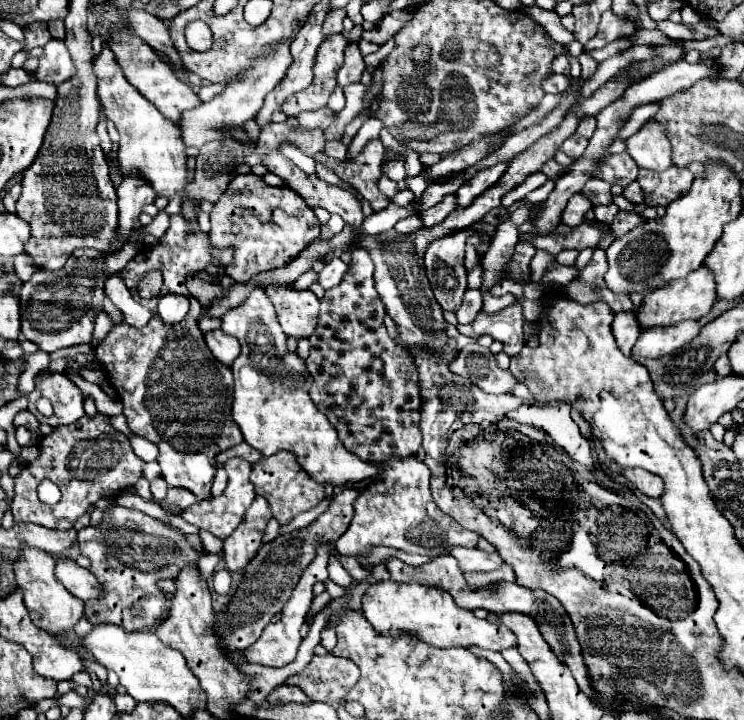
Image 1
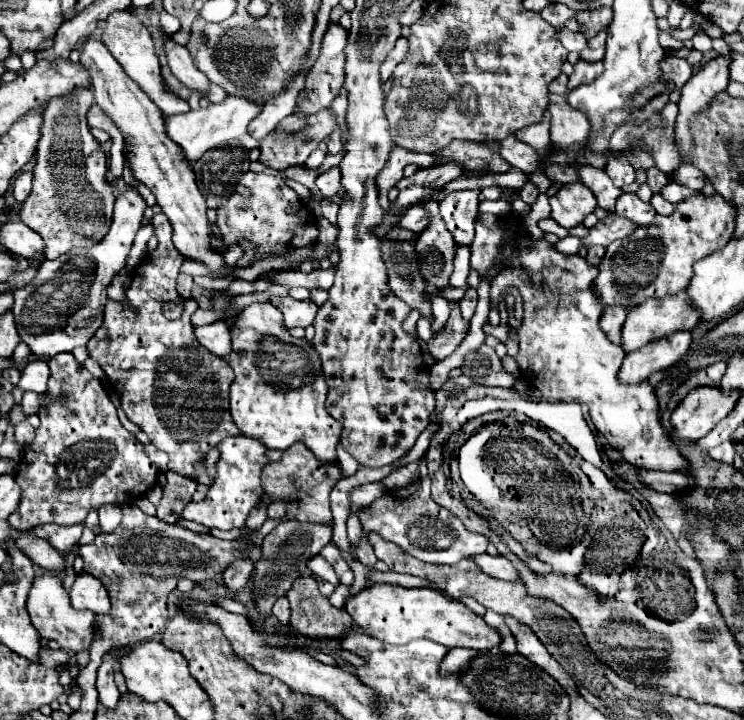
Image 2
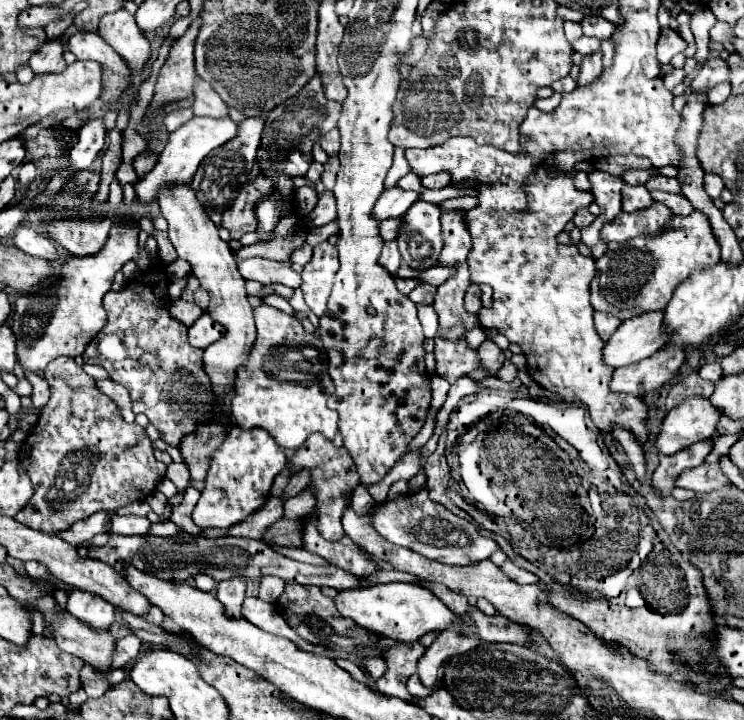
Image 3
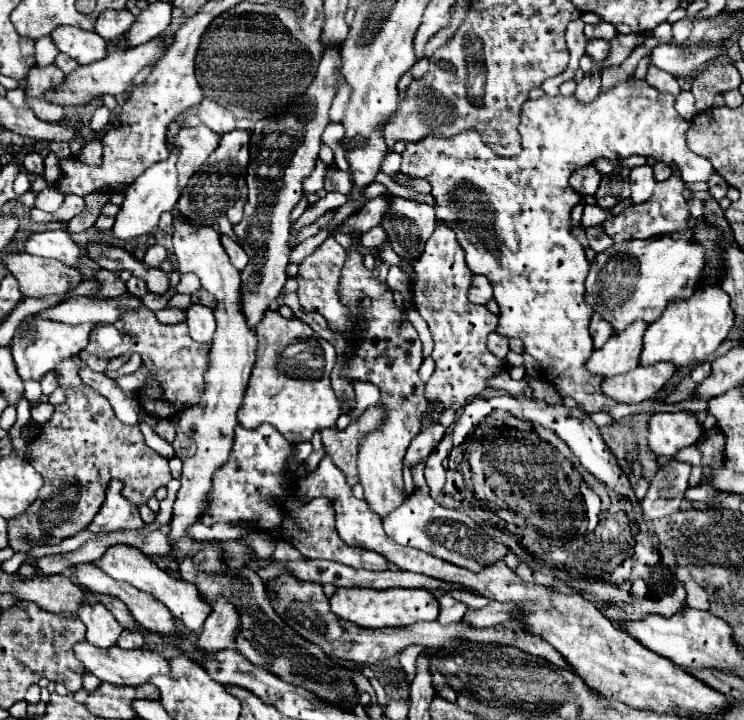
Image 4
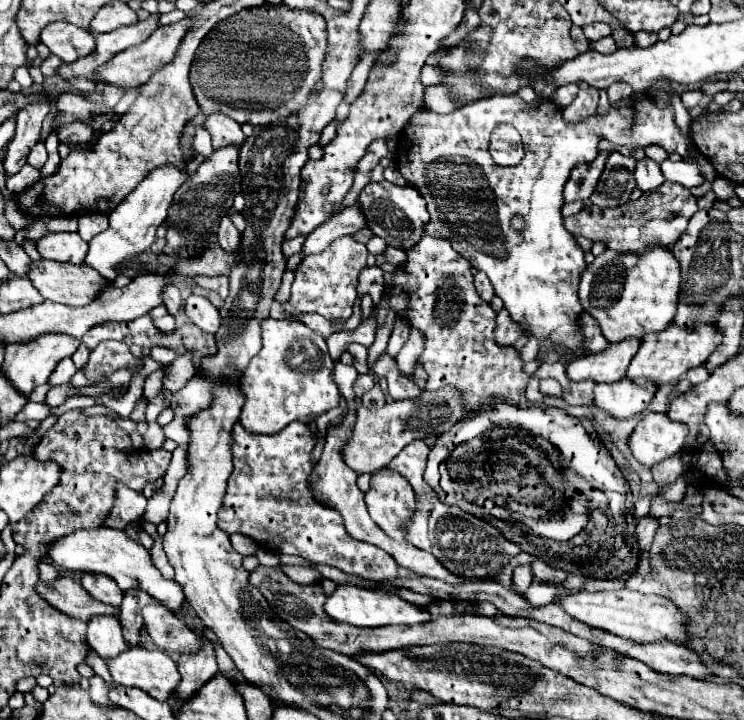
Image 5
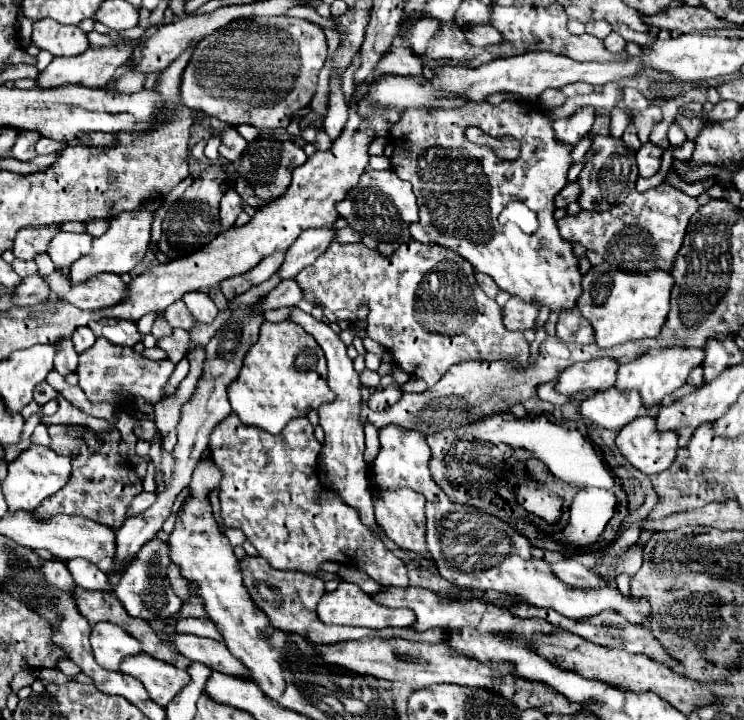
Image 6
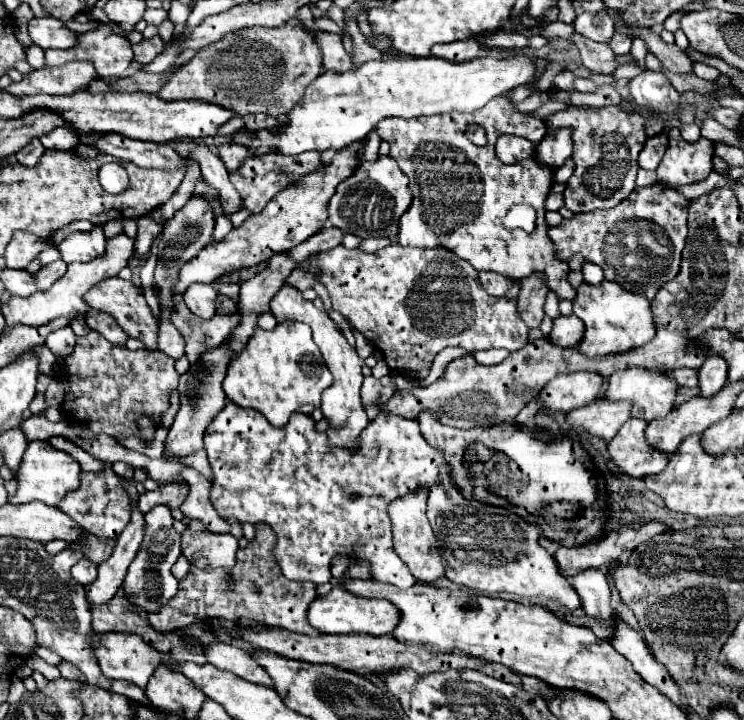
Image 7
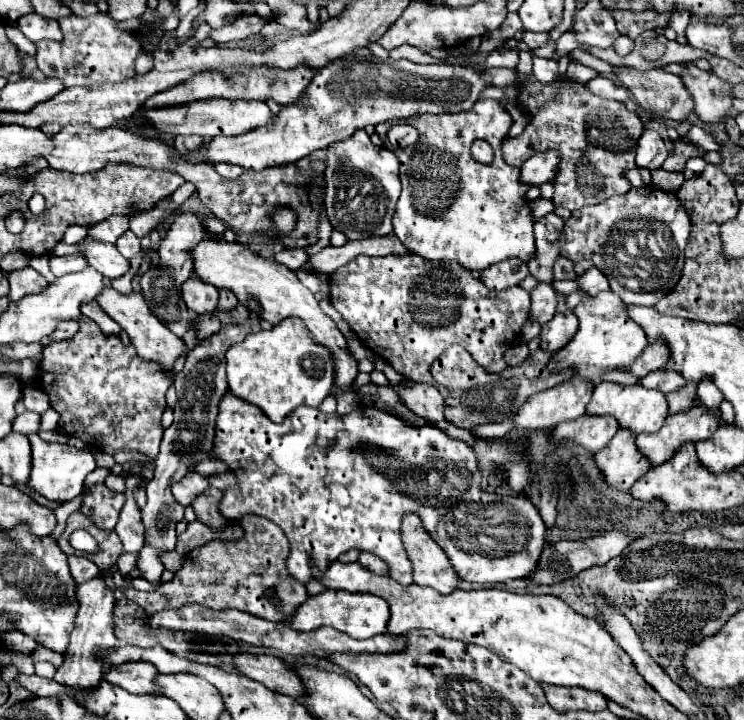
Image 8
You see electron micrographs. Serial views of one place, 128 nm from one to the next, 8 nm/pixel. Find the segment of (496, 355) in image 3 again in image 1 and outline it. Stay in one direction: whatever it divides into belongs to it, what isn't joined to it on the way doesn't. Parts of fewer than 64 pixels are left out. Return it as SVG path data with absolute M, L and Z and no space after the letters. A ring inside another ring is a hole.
M460 352L458 358L452 362L450 370L462 378L472 380L480 390L488 394L504 394L510 392L516 384L508 370L500 370L494 362L494 356L488 354L474 354L474 352Z

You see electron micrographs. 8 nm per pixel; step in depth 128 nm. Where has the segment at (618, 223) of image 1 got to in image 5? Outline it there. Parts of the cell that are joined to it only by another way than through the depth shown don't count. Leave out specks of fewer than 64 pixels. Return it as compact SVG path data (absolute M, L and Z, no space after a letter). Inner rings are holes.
M644 158L644 160L636 162L634 178L636 178L636 186L642 192L652 192L652 190L656 190L656 186L660 186L664 182L660 166L650 158Z

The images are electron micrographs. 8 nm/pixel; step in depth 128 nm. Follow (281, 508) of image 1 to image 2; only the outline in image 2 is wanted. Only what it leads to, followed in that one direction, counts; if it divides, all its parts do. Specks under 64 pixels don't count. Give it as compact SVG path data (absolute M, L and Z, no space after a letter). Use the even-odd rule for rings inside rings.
M292 444L288 450L282 452L282 458L278 462L270 462L264 466L262 474L262 488L264 494L268 494L272 500L282 500L288 504L286 516L292 520L306 520L306 522L318 522L318 524L330 524L330 492L334 484L340 480L340 468L334 464L328 464L322 468L322 464L314 458L314 454L304 444Z

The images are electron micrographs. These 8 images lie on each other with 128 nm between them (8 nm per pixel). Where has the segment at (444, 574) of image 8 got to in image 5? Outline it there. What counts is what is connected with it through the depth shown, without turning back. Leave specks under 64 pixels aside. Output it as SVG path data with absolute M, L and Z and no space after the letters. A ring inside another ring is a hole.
M388 468L372 472L370 490L364 496L370 518L390 536L404 542L404 524L414 516L414 490L406 478Z

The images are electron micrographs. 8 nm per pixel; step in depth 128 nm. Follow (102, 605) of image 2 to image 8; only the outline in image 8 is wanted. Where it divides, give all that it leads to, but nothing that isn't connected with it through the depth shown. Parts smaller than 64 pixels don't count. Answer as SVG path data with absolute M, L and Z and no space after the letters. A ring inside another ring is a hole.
M130 662L124 666L112 666L104 672L104 678L116 682L116 686L124 686L124 690L132 694L156 694L158 688L152 682L156 674L158 670L150 662Z

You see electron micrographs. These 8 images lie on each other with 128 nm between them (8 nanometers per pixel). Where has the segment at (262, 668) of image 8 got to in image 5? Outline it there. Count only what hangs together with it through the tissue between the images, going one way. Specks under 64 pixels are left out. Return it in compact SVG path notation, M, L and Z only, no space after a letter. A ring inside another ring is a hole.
M148 604L142 610L142 618L148 636L160 650L180 652L180 654L200 650L200 640L196 638L196 634L192 634L192 630L184 624L184 620L180 620L168 608Z

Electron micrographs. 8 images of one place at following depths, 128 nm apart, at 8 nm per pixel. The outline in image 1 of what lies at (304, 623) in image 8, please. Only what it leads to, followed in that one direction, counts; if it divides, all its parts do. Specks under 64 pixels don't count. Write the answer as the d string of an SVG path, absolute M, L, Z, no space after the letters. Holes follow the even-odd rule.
M378 582L372 584L362 598L362 612L378 634L416 634L420 640L450 648L450 646L478 646L492 652L502 652L516 646L516 636L504 624L492 624L476 618L470 610L464 610L452 602L452 596L444 590L422 584L398 584Z

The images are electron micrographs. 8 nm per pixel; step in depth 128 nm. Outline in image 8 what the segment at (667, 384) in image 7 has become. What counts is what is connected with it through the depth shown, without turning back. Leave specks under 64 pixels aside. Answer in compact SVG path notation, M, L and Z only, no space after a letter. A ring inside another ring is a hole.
M600 382L594 388L592 402L586 408L586 414L612 414L622 428L630 428L632 432L658 432L668 416L668 402L664 392L648 390L640 384L616 384L616 382Z

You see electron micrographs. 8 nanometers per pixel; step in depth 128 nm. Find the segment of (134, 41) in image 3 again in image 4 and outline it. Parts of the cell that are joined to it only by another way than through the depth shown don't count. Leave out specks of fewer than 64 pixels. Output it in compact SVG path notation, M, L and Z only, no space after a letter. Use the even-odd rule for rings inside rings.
M106 10L96 20L96 34L100 34L104 40L118 42L124 38L124 34L130 30L134 22L134 16L128 10Z

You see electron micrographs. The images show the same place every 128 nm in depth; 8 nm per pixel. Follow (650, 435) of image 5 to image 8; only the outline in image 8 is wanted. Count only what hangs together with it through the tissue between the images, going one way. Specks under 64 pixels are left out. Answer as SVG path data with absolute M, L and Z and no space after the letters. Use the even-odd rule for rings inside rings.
M618 430L608 446L594 456L606 480L618 490L630 490L632 484L652 468L644 454L636 450L634 438L636 434L632 434L632 430Z

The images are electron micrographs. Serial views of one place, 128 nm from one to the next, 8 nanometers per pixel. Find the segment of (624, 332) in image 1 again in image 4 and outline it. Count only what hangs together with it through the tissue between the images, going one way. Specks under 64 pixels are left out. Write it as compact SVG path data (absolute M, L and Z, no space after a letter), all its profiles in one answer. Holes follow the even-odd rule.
M594 314L592 322L590 322L590 334L594 338L594 346L602 348L608 342L608 338L614 334L614 330L612 330L610 322L604 322L604 318L600 318L600 314Z

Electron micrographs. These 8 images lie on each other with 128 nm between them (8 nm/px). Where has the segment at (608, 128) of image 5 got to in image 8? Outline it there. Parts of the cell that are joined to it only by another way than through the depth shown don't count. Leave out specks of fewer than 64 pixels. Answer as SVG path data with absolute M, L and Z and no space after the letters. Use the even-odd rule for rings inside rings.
M482 98L474 104L472 110L466 110L466 112L417 115L408 118L406 123L420 132L418 142L406 148L398 148L388 142L386 134L392 122L376 126L376 134L384 140L384 146L388 146L388 150L392 150L402 164L400 166L402 168L402 194L396 206L396 214L392 218L394 234L398 236L398 240L410 252L420 254L426 260L456 258L464 268L478 270L478 272L506 258L520 258L522 262L528 262L536 254L534 232L532 232L534 216L532 216L532 210L526 198L526 192L530 186L524 186L524 182L520 182L520 170L514 166L508 166L500 150L500 144L512 126L510 112L500 102ZM474 140L486 140L492 146L492 150L496 150L496 160L492 164L480 164L478 160L472 158L470 146Z

